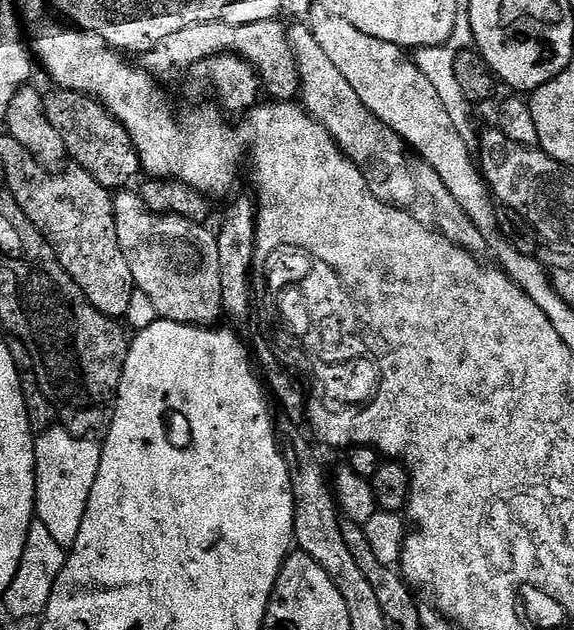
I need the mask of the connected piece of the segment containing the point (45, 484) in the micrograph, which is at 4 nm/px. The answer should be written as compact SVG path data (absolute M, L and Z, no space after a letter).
M52 426L43 433L44 437L36 440L36 514L35 519L50 530L50 538L58 542L65 550L71 549L75 544L82 518L88 509L88 499L92 493L92 487L98 474L100 465L101 445L92 440L79 440L68 432L63 432L60 426Z

